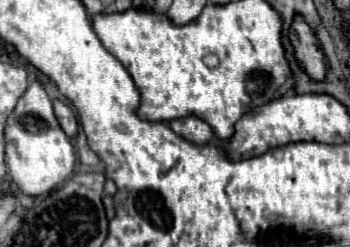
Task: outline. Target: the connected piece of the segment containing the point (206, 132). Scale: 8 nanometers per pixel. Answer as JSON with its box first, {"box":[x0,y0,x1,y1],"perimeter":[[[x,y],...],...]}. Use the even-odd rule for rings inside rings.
{"box":[173,116,215,144],"perimeter":[[[187,116],[181,120],[173,122],[173,128],[187,140],[195,142],[195,144],[207,144],[215,140],[215,134],[211,130],[211,126],[207,122],[203,122],[201,118],[195,116]]]}

